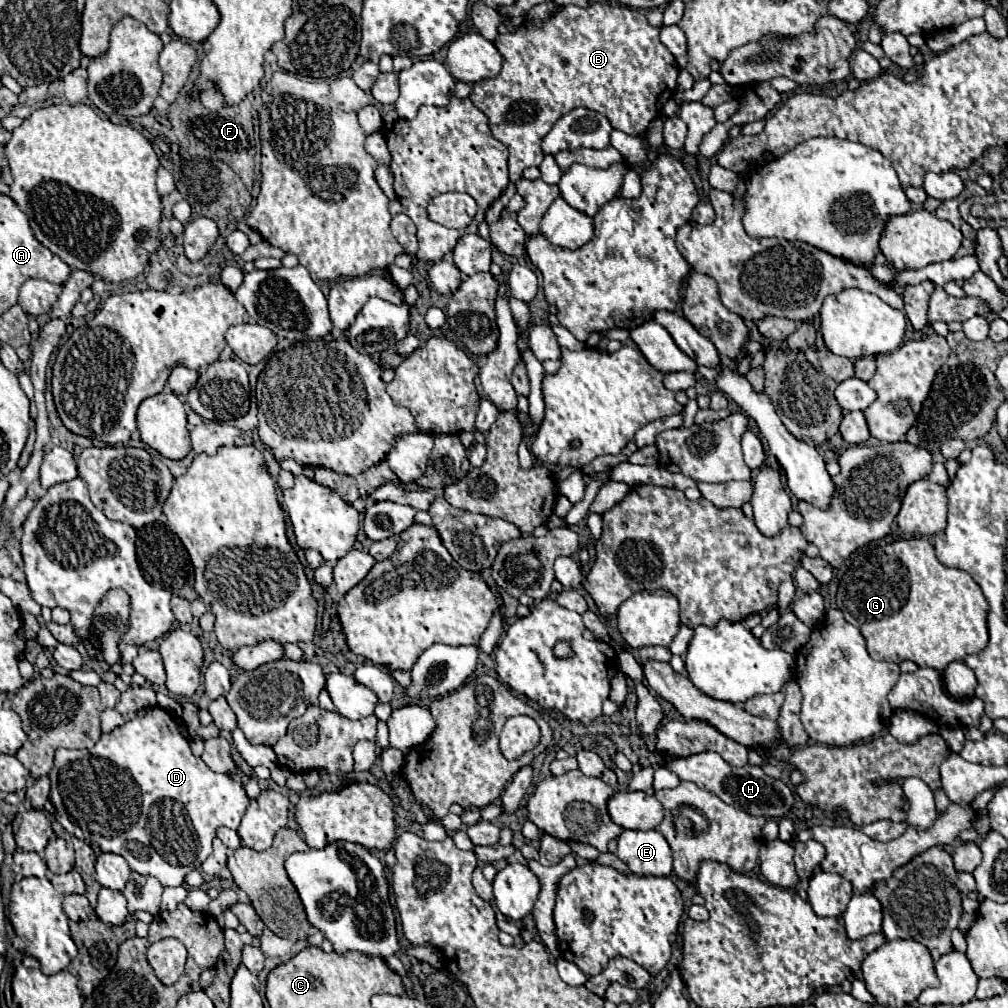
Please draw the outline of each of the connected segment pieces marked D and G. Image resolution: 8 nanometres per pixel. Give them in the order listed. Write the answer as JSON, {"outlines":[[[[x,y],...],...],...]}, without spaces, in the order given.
{"outlines":[[[[155,706],[151,710],[145,712],[145,716],[137,716],[133,720],[129,720],[127,724],[111,730],[109,734],[103,734],[101,740],[89,748],[89,750],[67,750],[67,748],[59,748],[55,752],[55,764],[49,772],[49,778],[51,778],[51,802],[55,806],[55,812],[57,812],[57,820],[61,824],[73,824],[75,828],[79,826],[81,834],[83,834],[83,842],[89,844],[93,848],[95,854],[101,854],[101,852],[115,852],[115,854],[121,854],[129,868],[133,872],[139,872],[139,874],[145,874],[145,876],[155,876],[163,886],[179,886],[183,884],[183,878],[187,872],[191,870],[199,870],[201,868],[201,862],[211,854],[211,840],[215,838],[215,830],[219,826],[229,826],[233,830],[237,830],[247,806],[249,806],[249,798],[243,790],[243,786],[233,778],[233,776],[227,776],[227,774],[215,774],[199,756],[195,756],[191,752],[191,744],[189,740],[181,734],[179,730],[179,718],[173,716],[171,712]]],[[[925,538],[897,540],[885,548],[861,550],[839,582],[837,608],[849,624],[861,630],[873,660],[911,660],[917,666],[943,672],[951,662],[963,662],[969,654],[979,654],[989,642],[987,602],[979,584],[967,572],[943,566]]]]}

